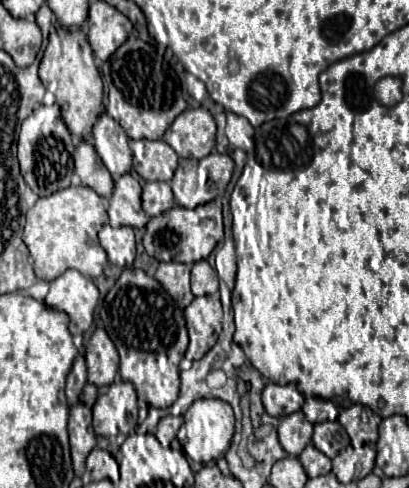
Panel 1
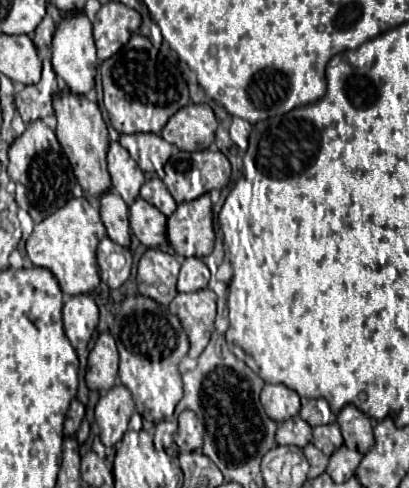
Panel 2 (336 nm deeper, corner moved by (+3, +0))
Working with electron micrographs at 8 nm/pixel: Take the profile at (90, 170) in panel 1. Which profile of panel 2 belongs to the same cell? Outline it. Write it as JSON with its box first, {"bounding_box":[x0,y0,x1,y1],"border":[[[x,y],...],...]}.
{"bounding_box":[100,191,130,247],"border":[[[108,191],[100,197],[100,213],[108,237],[122,247],[130,247],[128,205],[124,203],[124,199],[116,195],[116,191]]]}

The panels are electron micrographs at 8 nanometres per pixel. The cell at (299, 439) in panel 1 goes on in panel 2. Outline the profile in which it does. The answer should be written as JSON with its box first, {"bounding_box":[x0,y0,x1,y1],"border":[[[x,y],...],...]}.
{"bounding_box":[276,415,312,447],"border":[[[296,415],[296,419],[288,419],[288,421],[280,423],[280,427],[276,431],[276,441],[278,441],[278,445],[306,447],[312,441],[312,427]]]}

